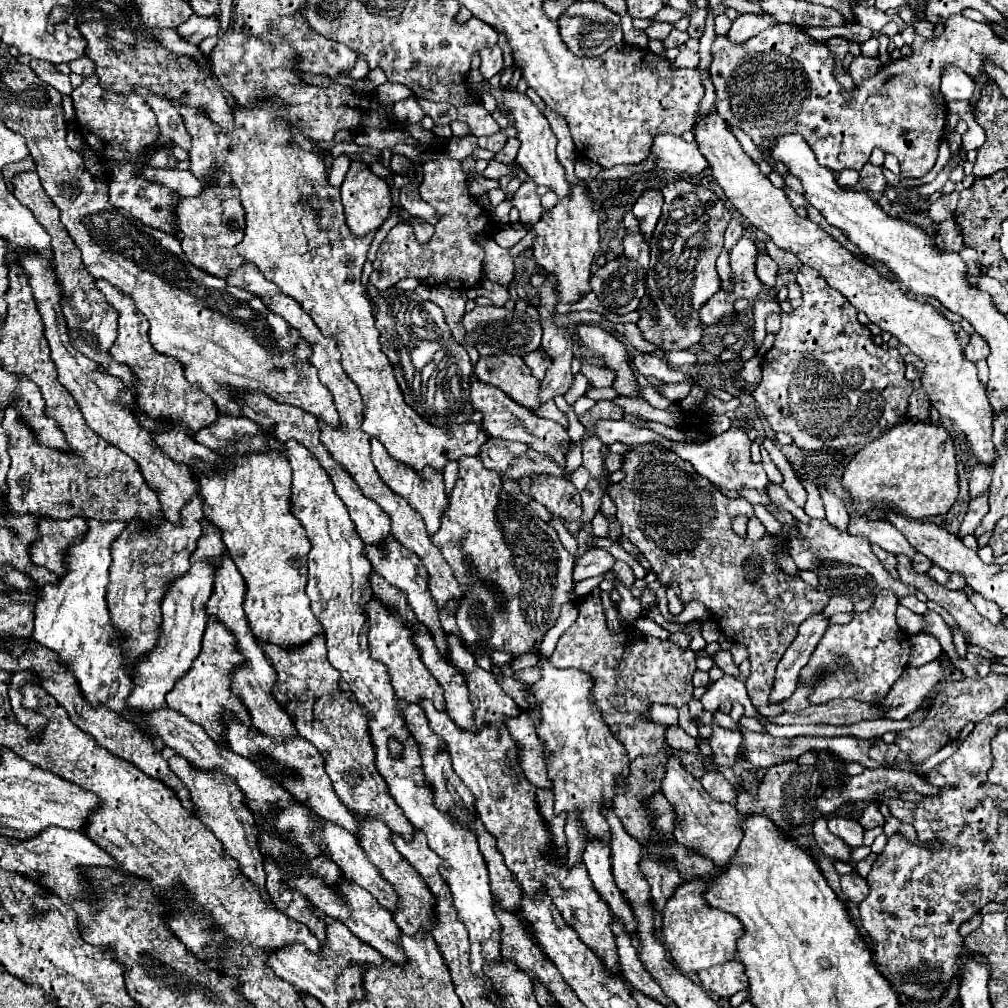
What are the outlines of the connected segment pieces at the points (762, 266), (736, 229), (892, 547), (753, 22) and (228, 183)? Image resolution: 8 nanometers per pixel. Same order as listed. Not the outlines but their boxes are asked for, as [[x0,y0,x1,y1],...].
[[756,255,778,287],[724,219,744,251],[848,515,916,557],[728,13,776,43],[176,173,244,279]]

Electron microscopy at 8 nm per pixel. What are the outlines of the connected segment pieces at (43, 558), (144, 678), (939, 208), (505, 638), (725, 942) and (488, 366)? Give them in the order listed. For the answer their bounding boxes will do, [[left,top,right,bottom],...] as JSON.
[[30,517,88,577],[128,519,224,711],[930,191,960,221],[432,457,574,657],[662,879,744,973],[474,353,542,409]]

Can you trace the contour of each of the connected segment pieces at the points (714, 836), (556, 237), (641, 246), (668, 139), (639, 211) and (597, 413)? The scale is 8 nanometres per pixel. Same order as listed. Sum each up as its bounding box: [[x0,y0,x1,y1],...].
[[662,757,742,871],[526,187,598,303],[622,233,648,269],[650,135,708,175],[632,191,664,237],[592,401,624,419]]

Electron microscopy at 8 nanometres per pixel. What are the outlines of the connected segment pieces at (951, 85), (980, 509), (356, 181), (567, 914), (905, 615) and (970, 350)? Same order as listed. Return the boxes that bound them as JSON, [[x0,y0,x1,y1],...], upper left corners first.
[[940,65,974,101],[958,493,988,539],[340,159,392,237],[422,635,620,973],[896,605,922,635],[964,333,990,361]]

